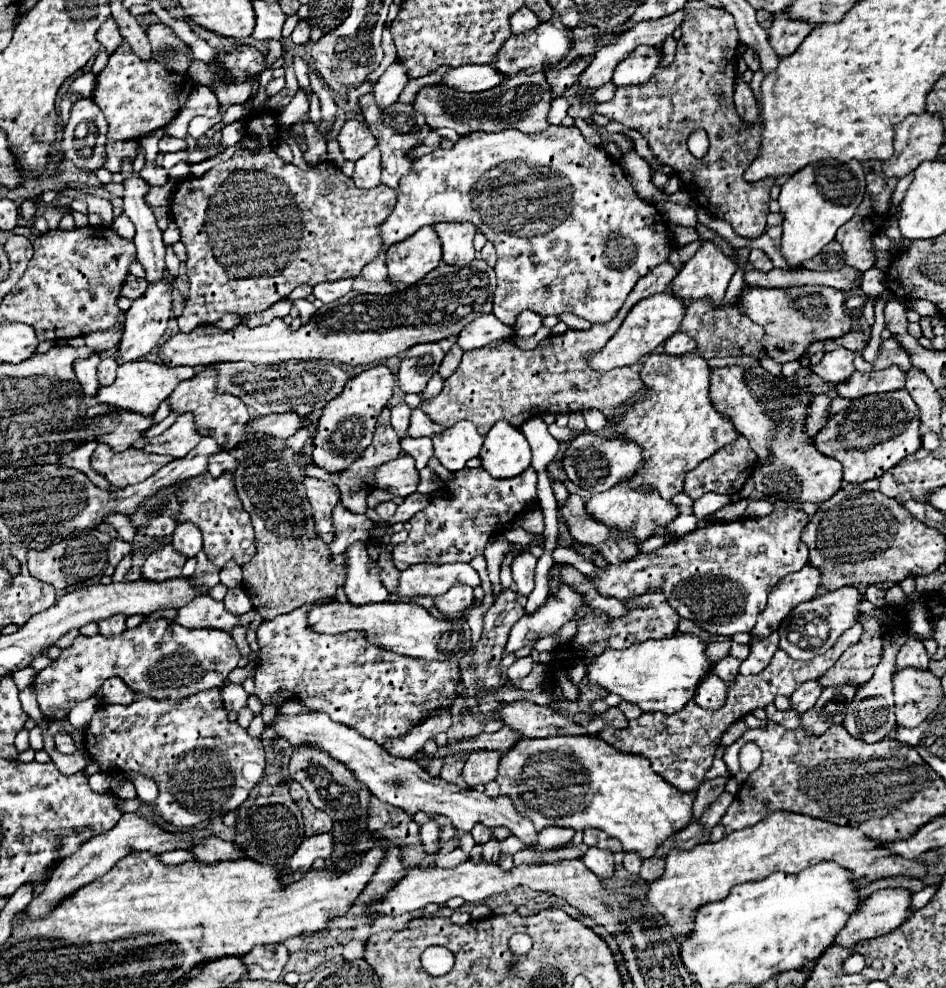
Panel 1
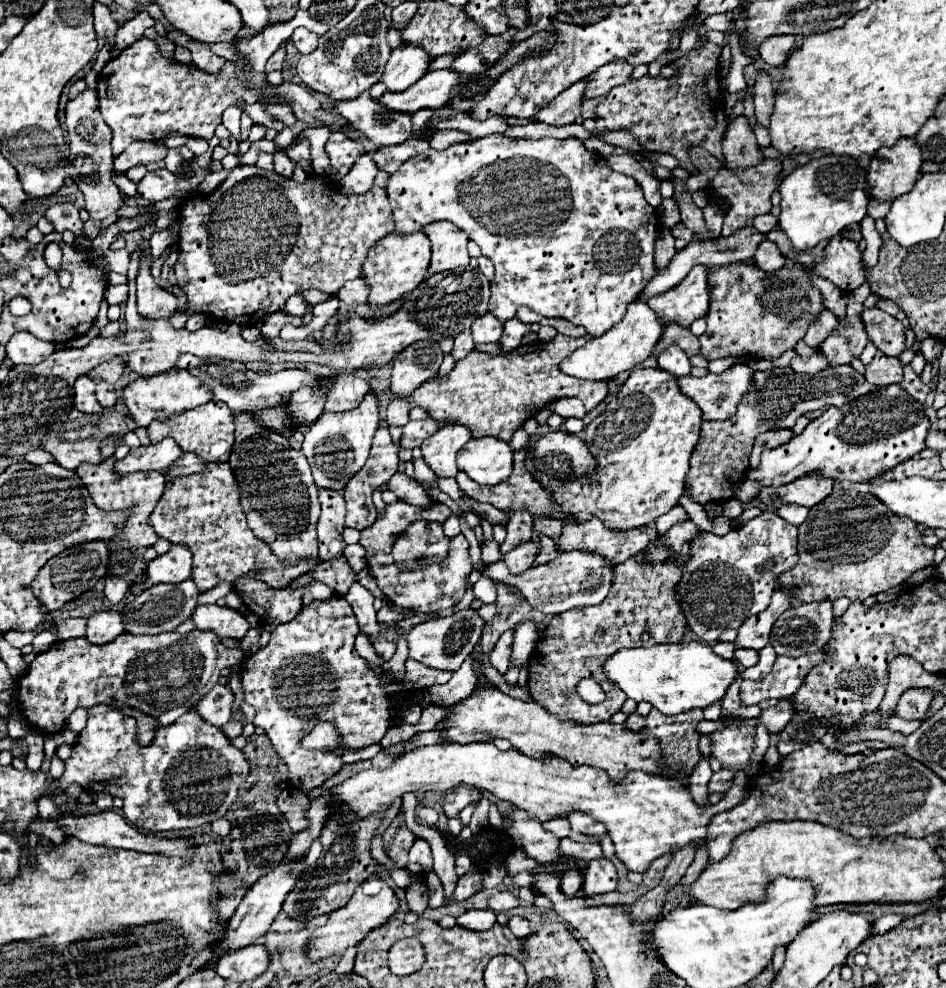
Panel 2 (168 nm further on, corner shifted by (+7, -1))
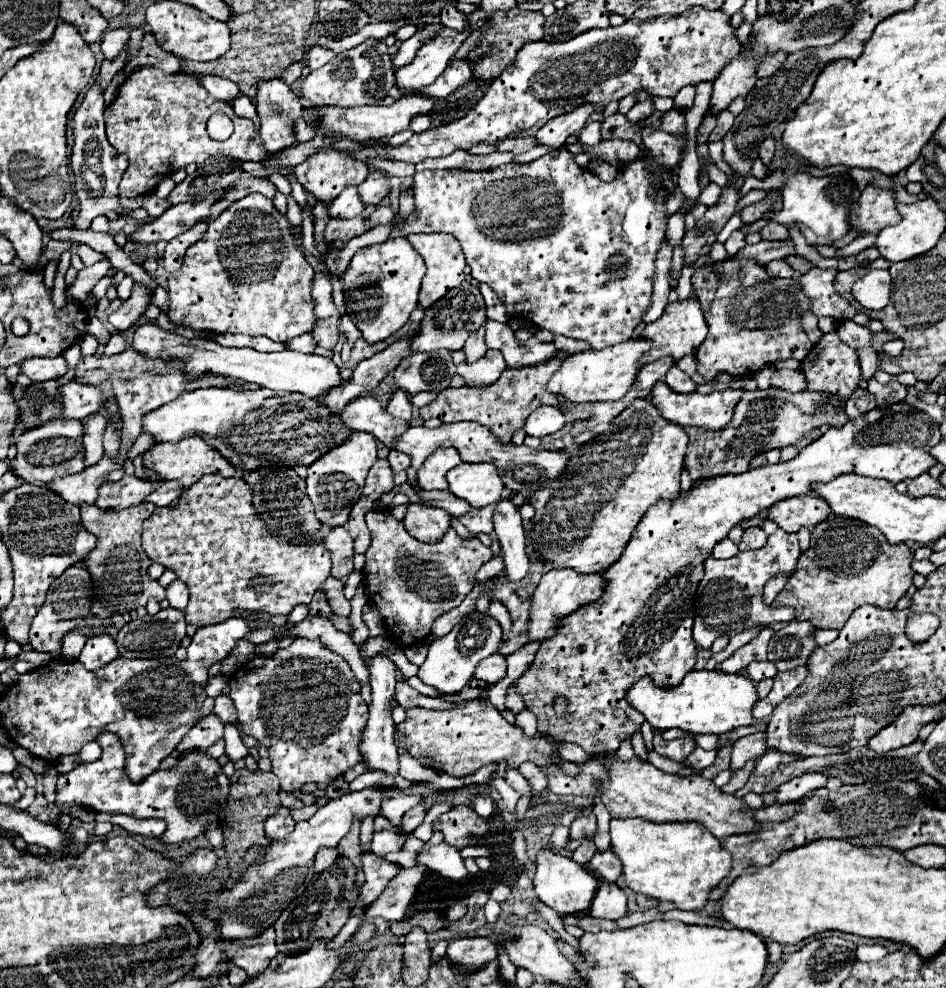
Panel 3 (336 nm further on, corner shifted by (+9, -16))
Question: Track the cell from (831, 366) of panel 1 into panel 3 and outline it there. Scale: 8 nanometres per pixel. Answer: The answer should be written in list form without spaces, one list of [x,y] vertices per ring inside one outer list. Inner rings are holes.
[[[775,370],[771,378],[771,386],[783,388],[789,392],[801,392],[807,388],[807,378],[799,370]]]

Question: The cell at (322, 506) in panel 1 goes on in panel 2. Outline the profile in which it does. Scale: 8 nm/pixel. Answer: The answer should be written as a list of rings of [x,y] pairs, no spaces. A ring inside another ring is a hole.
[[[319,489],[321,517],[317,523],[319,533],[319,557],[333,559],[341,557],[345,549],[343,529],[345,529],[345,501],[343,495],[331,489]]]

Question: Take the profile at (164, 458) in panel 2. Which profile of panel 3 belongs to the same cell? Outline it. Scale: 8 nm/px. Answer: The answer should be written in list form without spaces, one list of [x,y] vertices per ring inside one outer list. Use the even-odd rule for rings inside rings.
[[[125,474],[117,482],[103,484],[95,504],[101,508],[129,508],[143,502],[157,486],[159,482],[137,478],[135,474]]]

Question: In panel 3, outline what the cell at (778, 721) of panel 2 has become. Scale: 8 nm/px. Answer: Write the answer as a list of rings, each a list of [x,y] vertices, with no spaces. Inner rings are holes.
[[[757,732],[757,734],[749,734],[739,738],[733,744],[733,754],[731,754],[731,770],[739,770],[745,766],[747,760],[757,760],[759,756],[763,756],[769,748],[765,742],[765,732]]]

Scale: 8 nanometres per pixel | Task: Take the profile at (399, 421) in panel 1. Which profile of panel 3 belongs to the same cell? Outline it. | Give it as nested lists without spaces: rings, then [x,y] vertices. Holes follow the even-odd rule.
[[[395,390],[393,398],[387,404],[387,412],[391,416],[395,416],[395,418],[411,422],[411,402],[409,402],[409,396],[403,390]]]

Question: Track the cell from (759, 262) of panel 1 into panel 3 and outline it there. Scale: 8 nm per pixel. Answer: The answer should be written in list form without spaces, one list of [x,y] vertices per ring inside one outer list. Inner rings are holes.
[[[773,260],[765,266],[765,270],[771,278],[793,278],[793,268],[785,260]]]

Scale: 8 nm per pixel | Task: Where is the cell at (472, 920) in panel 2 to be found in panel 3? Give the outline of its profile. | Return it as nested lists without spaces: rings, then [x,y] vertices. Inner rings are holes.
[[[483,936],[455,938],[447,948],[447,958],[455,966],[467,966],[467,970],[477,970],[483,964],[497,958],[495,944]]]

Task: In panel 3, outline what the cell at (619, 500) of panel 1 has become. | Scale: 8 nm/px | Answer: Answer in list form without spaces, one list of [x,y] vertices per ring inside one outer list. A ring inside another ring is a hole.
[[[555,568],[543,574],[531,606],[531,624],[529,624],[529,640],[545,640],[555,634],[555,628],[561,624],[561,618],[575,612],[581,604],[595,602],[601,598],[603,590],[607,586],[605,572],[591,572],[591,574],[579,574],[573,568]]]

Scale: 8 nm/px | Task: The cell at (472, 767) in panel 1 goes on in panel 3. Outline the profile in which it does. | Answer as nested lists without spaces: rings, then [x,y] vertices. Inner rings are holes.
[[[461,804],[441,814],[433,822],[433,830],[443,832],[445,842],[461,850],[463,846],[479,844],[481,836],[487,834],[487,820],[483,820],[471,806]]]

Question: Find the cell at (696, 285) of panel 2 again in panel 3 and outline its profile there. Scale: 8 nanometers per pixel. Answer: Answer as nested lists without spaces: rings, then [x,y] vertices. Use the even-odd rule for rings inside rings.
[[[691,296],[691,298],[681,300],[681,302],[679,300],[677,302],[669,302],[665,312],[663,312],[663,316],[657,318],[655,322],[649,322],[641,336],[647,336],[653,342],[651,350],[647,352],[647,356],[643,356],[641,364],[655,362],[655,360],[659,360],[663,356],[673,356],[675,360],[679,360],[685,354],[691,354],[693,350],[699,348],[701,340],[707,336],[707,324],[705,324],[699,300],[695,296]]]

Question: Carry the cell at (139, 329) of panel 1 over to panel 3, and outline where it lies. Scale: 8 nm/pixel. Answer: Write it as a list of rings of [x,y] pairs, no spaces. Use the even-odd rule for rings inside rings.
[[[67,382],[63,388],[59,388],[59,394],[63,400],[63,418],[69,420],[83,420],[91,414],[97,414],[105,406],[103,392],[97,386]]]

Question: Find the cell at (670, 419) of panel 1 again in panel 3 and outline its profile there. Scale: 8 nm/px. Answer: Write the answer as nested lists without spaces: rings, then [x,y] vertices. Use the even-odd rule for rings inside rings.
[[[635,398],[617,418],[621,426],[615,432],[601,434],[571,450],[567,472],[551,488],[539,490],[529,500],[535,506],[531,542],[537,554],[543,560],[551,560],[555,568],[569,566],[583,574],[607,570],[627,548],[643,514],[659,500],[675,500],[679,496],[679,476],[689,444],[687,432],[679,424],[665,420],[649,398]]]

